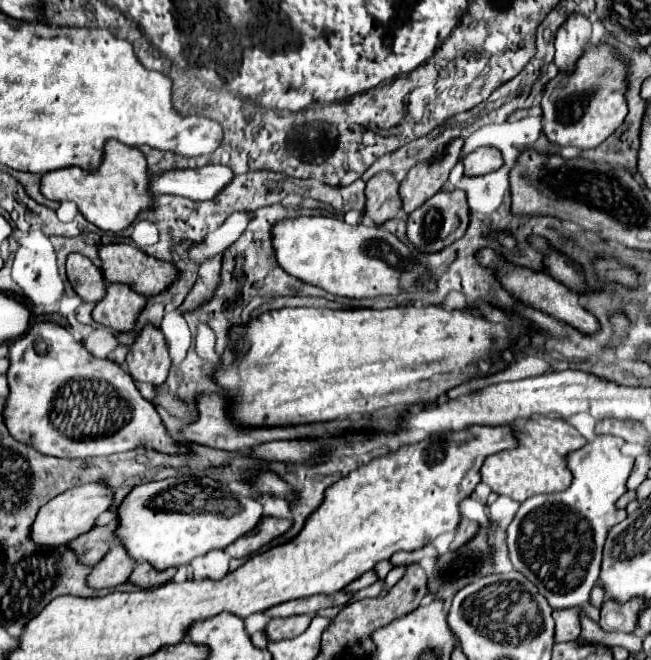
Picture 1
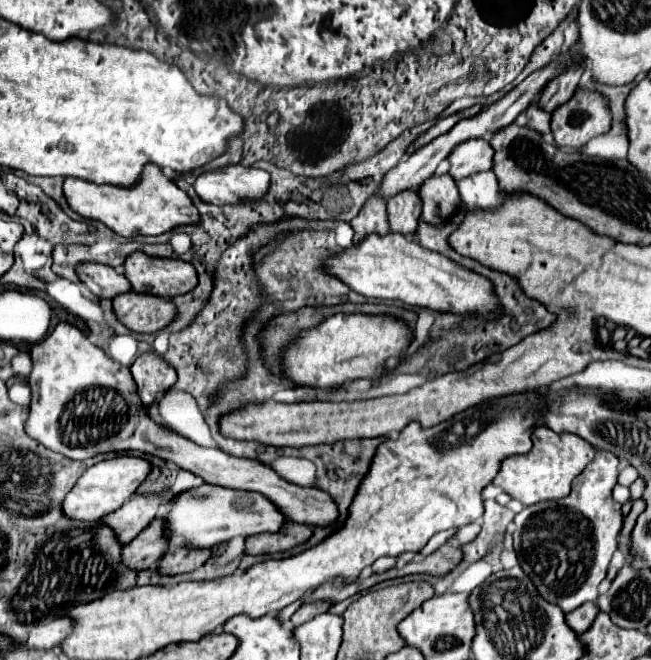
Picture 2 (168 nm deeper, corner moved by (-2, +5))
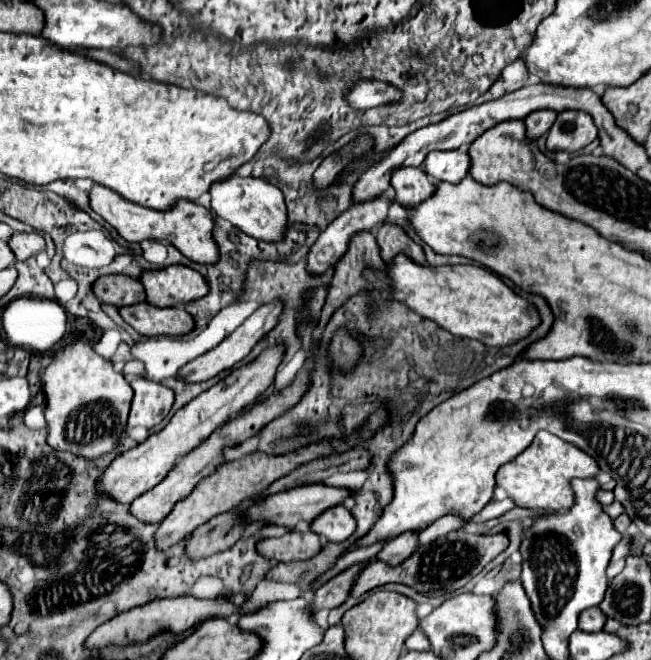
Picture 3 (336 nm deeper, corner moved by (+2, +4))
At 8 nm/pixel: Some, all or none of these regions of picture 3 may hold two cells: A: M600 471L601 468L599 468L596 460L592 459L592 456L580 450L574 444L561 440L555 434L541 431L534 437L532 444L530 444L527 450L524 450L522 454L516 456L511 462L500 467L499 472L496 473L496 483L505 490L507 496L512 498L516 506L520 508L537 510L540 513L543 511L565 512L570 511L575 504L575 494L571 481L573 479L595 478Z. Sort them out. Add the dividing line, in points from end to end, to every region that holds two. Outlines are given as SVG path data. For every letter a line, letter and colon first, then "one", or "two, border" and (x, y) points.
A: one

